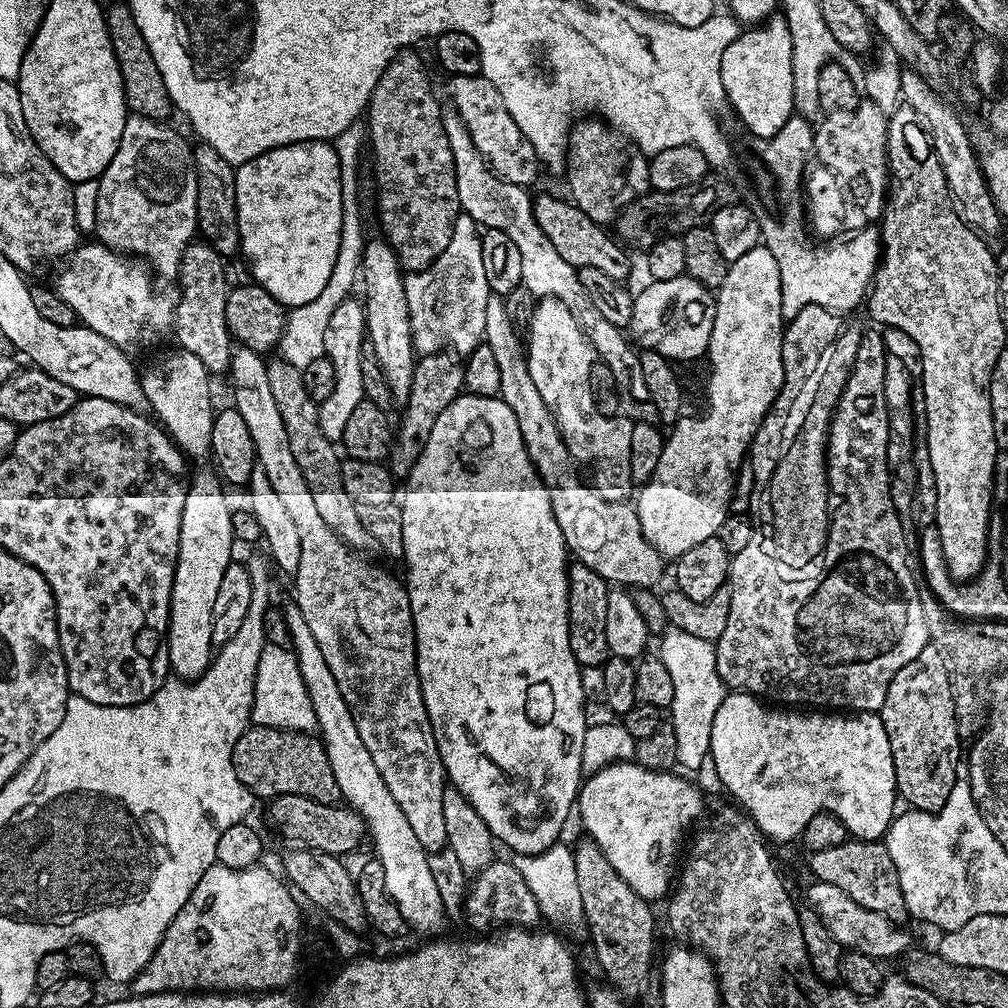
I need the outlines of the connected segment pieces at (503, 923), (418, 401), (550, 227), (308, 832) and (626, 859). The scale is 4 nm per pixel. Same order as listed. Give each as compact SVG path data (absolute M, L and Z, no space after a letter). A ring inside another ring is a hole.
M497 858L492 864L482 870L477 876L471 877L468 888L468 897L464 900L464 912L468 915L468 924L473 928L473 933L488 934L493 930L505 928L526 928L529 930L541 923L540 907L530 894L530 886L518 874L515 863L508 864L503 858ZM492 928L492 929L491 929Z
M442 351L436 353L430 353L428 355L421 355L417 359L416 365L414 366L414 382L410 386L410 398L402 406L402 411L404 412L400 416L400 424L398 420L398 427L394 432L394 439L392 442L392 451L390 453L390 467L392 470L393 477L396 478L407 478L410 474L410 470L414 466L414 462L418 462L418 458L422 454L422 450L426 450L426 442L430 438L430 430L434 430L434 422L438 422L438 414L442 414L442 410L446 410L446 406L450 406L450 402L454 402L456 397L461 395L462 389L464 387L464 365L462 363L461 357L459 355L453 354L451 351Z
M537 195L532 201L532 209L538 226L542 226L542 234L550 238L554 250L558 250L558 254L562 254L562 258L566 258L570 266L578 270L581 268L602 270L602 274L610 274L610 278L621 282L627 281L627 276L632 272L632 264L627 256L629 253L611 235L608 237L604 233L607 231L601 225L594 223L586 214L582 214L582 210L573 204L571 199L559 200L556 196Z
M296 794L274 797L267 801L266 806L273 830L301 848L322 850L331 856L343 858L348 853L357 851L363 845L360 844L363 840L365 843L364 819L353 808L341 806L339 803L323 804Z
M610 762L597 773L587 777L580 786L578 816L580 812L580 820L588 831L585 832L587 839L596 843L602 854L606 854L606 862L610 862L610 866L614 866L614 870L622 874L626 886L630 886L634 894L649 902L657 902L656 900L660 899L663 901L669 895L670 885L674 880L672 863L676 860L680 839L683 838L684 831L699 818L700 811L704 808L704 800L700 797L699 790L690 781L676 775L675 771L651 772L635 762Z

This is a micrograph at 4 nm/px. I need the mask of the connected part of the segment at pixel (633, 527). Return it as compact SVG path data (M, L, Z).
M491 295L486 304L486 328L483 343L490 346L494 359L498 362L498 375L502 381L499 399L504 400L506 406L510 406L514 418L518 418L518 430L522 430L522 442L526 446L526 454L530 458L538 478L544 483L548 491L550 506L554 512L554 518L558 522L558 530L562 530L562 538L569 553L579 563L590 566L590 570L594 570L594 574L602 574L602 578L608 581L609 585L623 586L625 589L632 587L655 589L660 575L664 572L665 557L660 556L646 542L646 538L642 534L640 519L631 503L614 504L602 498L582 475L581 469L573 460L570 450L554 422L554 414L546 406L546 402L542 402L542 394L538 394L538 386L534 386L534 378L530 378L525 341L514 330L510 317L506 314L503 299L499 296Z

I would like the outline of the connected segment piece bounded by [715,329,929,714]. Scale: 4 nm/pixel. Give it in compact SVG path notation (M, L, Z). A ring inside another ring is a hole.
M865 329L861 333L860 345L858 346L858 354L854 354L854 366L850 370L850 378L846 382L846 386L842 390L839 402L836 403L836 411L832 413L832 425L828 428L828 491L830 493L830 519L828 521L828 532L824 535L820 547L817 548L816 553L813 553L809 560L804 561L801 565L790 565L787 561L781 560L779 554L779 537L771 528L760 528L753 531L753 543L750 546L745 546L744 549L738 550L738 554L731 557L731 564L729 566L728 578L726 586L730 589L730 618L726 618L726 630L722 630L719 640L715 641L716 646L716 665L718 666L718 674L721 680L729 689L738 692L749 692L751 696L757 697L765 702L775 702L780 706L811 706L816 710L847 710L849 713L855 714L858 712L874 712L879 713L880 707L886 702L886 690L890 686L890 682L894 678L894 674L898 674L898 670L902 670L902 666L906 666L906 662L914 662L914 658L918 658L918 654L922 654L922 650L929 643L928 634L926 630L925 619L922 618L922 609L919 606L918 592L915 589L914 579L911 577L911 572L906 567L906 542L903 540L902 522L899 520L898 510L891 498L891 476L887 468L887 442L888 442L888 420L886 410L886 399L884 390L888 387L888 379L890 377L890 360L886 355L884 347L883 333L877 329ZM758 548L763 551L762 555L758 554Z

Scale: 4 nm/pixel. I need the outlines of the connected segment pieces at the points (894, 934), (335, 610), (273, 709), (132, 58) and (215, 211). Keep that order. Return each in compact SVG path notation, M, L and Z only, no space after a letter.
M817 879L808 888L807 907L814 909L820 921L834 934L834 938L845 949L855 950L871 956L877 962L892 960L903 957L904 953L913 947L912 940L908 937L907 927L897 926L889 921L880 912L867 909L866 906L858 905L854 899L843 893L836 886L828 885Z
M237 347L232 354L230 383L238 414L242 414L246 430L250 430L250 438L254 438L256 463L266 478L270 478L270 486L274 486L278 498L286 506L298 530L298 539L302 542L302 559L298 561L294 577L294 603L302 610L302 618L306 618L306 626L310 626L310 634L314 634L318 650L322 650L322 658L326 658L326 666L330 666L330 674L334 674L334 682L338 682L338 690L342 690L342 698L346 698L354 726L358 726L358 734L362 742L366 742L366 750L370 750L370 758L374 758L374 766L378 766L378 774L382 774L386 790L390 790L394 802L398 802L402 814L406 814L414 835L418 837L418 842L422 842L424 849L429 854L443 853L448 843L446 821L442 815L446 777L438 746L434 742L430 718L422 702L416 669L416 635L408 589L401 581L399 584L386 569L376 564L367 564L363 555L353 552L340 541L334 530L330 530L330 526L326 526L326 522L322 522L314 506L314 498L310 498L310 490L302 478L302 470L298 470L290 454L286 426L282 426L282 414L278 414L274 394L270 391L265 357L249 348Z
M268 644L262 650L254 686L251 723L294 732L311 733L316 728L316 715L310 694L306 694L306 682L302 682L298 662L289 649Z
M127 3L107 5L104 21L108 23L114 58L122 74L124 103L129 113L161 122L171 121L174 105L170 90L166 90L166 82L162 82L162 70L158 70L158 62L154 62L154 54L150 54L150 46L146 46L146 38L142 38L142 30L138 30L138 22L134 22L134 14Z
M203 142L197 143L197 145L192 148L192 161L198 182L198 198L196 199L198 232L203 243L211 246L220 256L231 258L232 255L240 252L240 231L236 221L236 168L230 162L226 162L226 158L222 158L222 154L218 154L218 150L214 150L214 146Z

